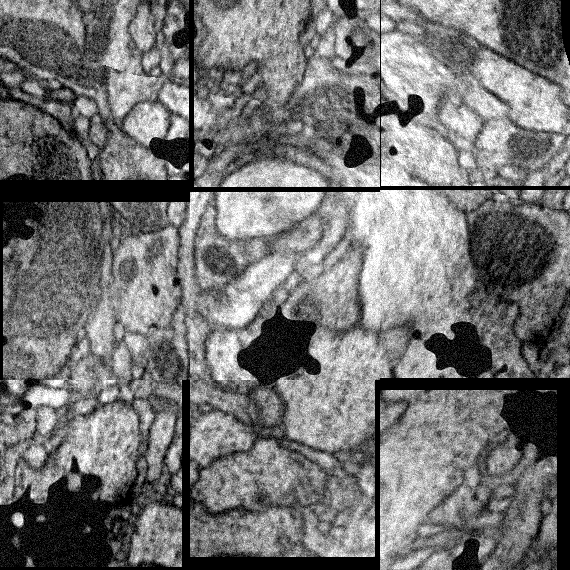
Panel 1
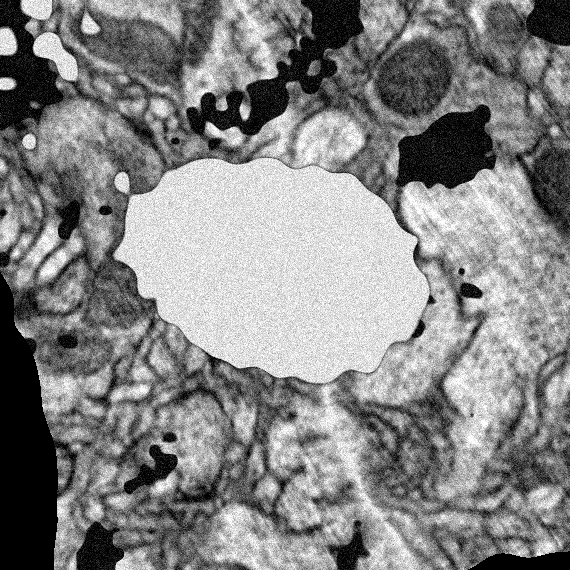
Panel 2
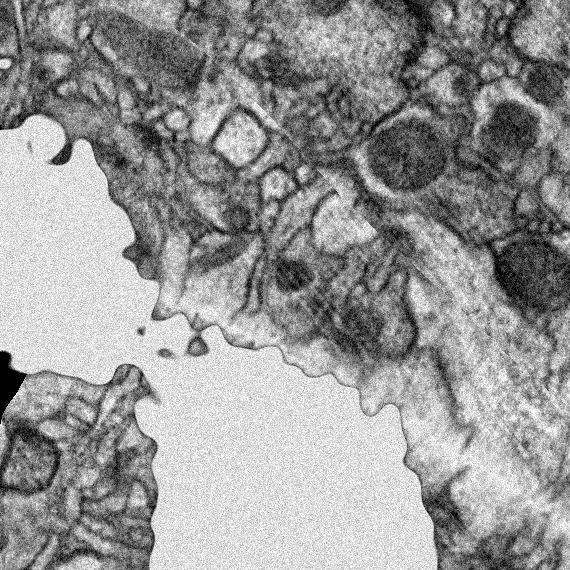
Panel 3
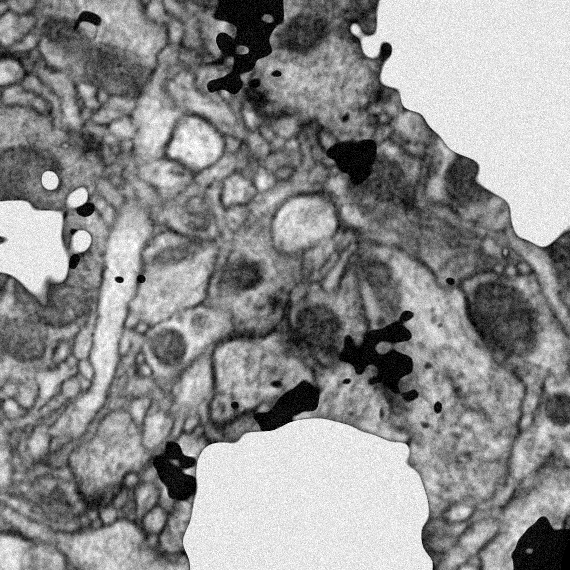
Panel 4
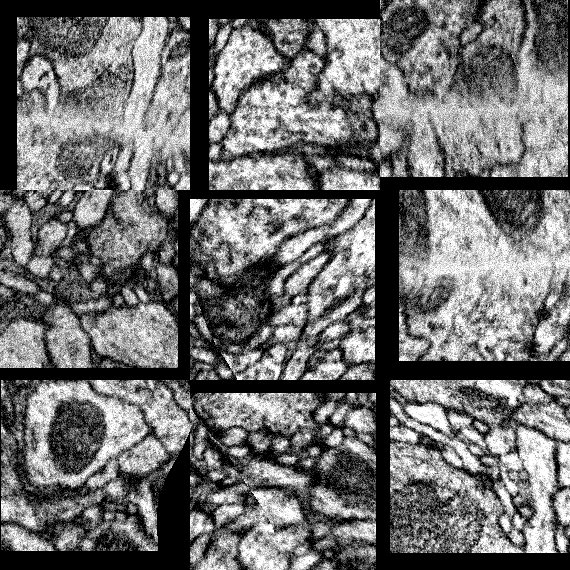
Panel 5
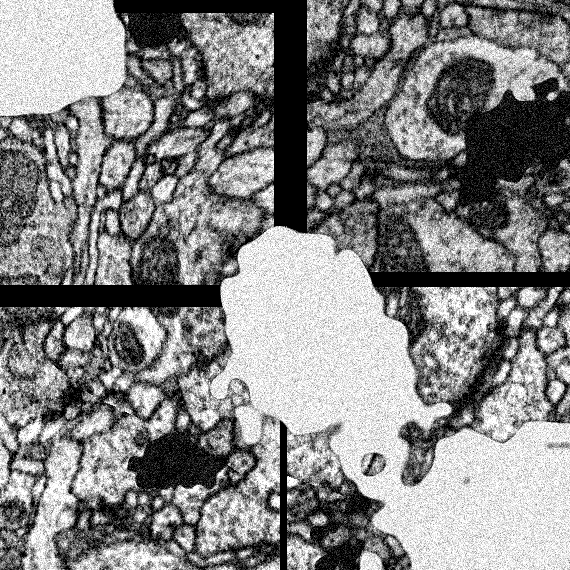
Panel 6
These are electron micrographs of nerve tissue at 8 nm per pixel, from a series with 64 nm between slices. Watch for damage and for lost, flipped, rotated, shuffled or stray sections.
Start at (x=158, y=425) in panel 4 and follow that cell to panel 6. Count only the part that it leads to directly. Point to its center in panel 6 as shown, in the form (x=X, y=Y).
(x=143, y=399)

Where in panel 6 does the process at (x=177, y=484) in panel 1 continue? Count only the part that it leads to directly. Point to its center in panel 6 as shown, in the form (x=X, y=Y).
(x=186, y=535)

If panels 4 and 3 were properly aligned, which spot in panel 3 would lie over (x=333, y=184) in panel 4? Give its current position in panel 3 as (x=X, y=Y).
(x=355, y=153)

